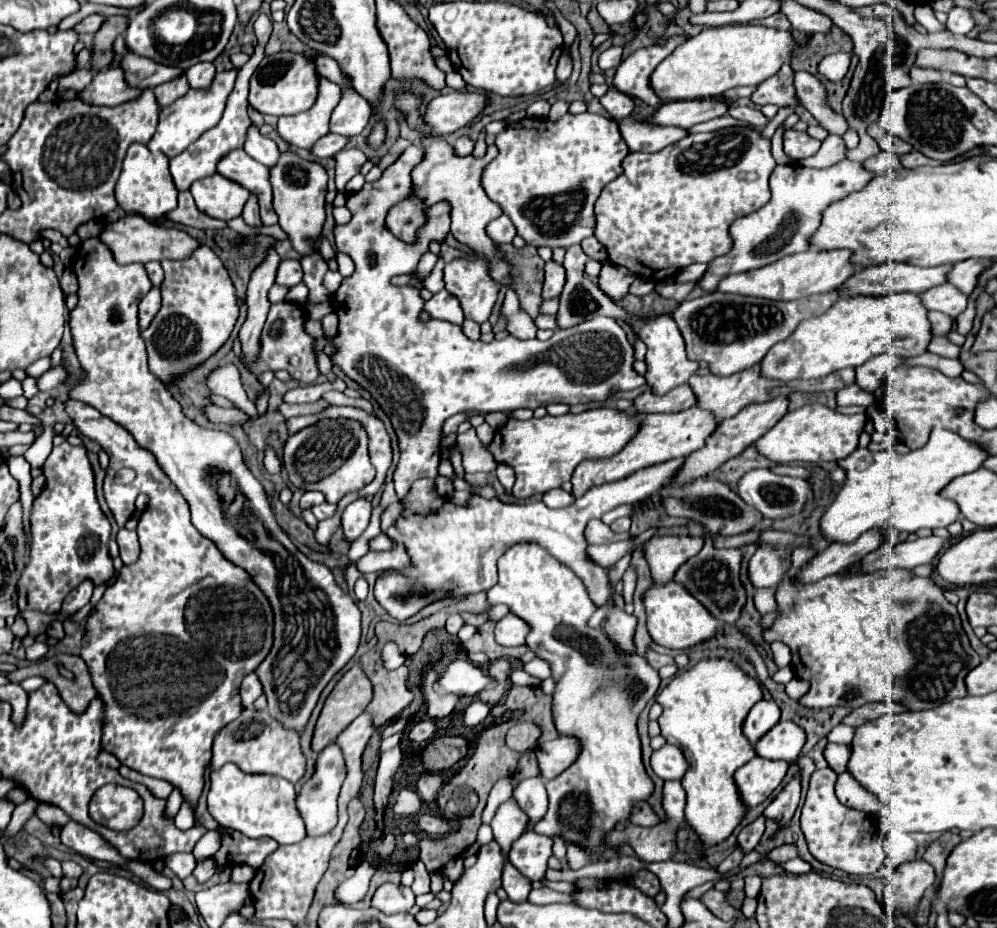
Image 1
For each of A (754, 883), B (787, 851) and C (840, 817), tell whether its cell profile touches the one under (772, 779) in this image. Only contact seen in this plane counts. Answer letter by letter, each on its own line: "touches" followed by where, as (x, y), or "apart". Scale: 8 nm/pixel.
A: apart
B: apart
C: apart

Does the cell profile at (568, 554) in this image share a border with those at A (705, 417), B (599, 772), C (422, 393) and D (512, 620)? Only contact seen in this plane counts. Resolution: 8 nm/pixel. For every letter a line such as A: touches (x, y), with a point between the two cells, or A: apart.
A: touches (631, 474)
B: touches (554, 558)
C: touches (413, 482)
D: apart

